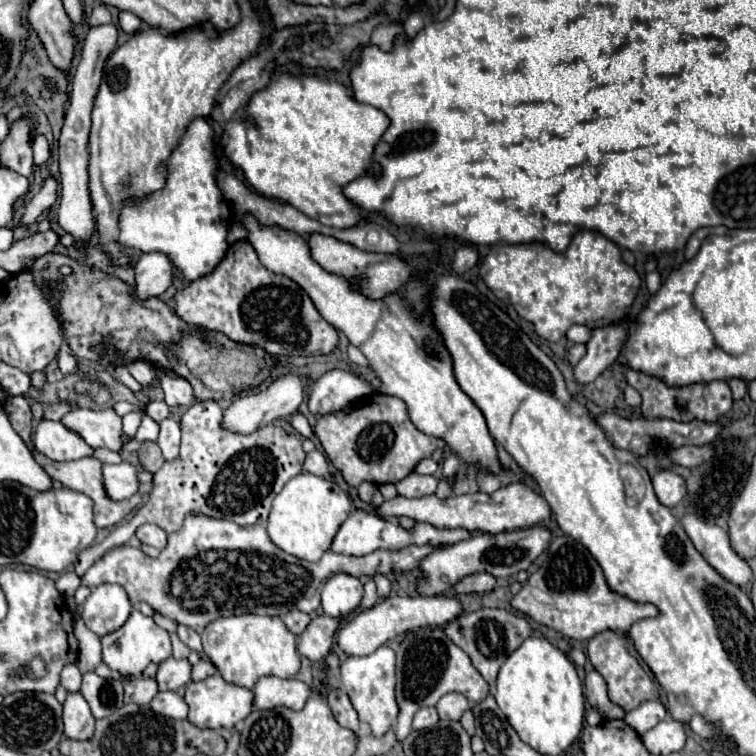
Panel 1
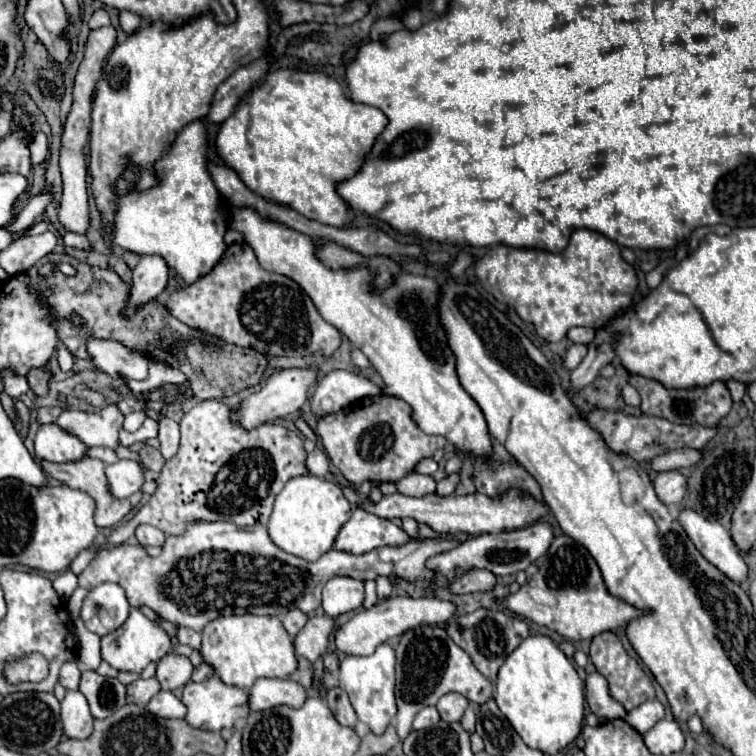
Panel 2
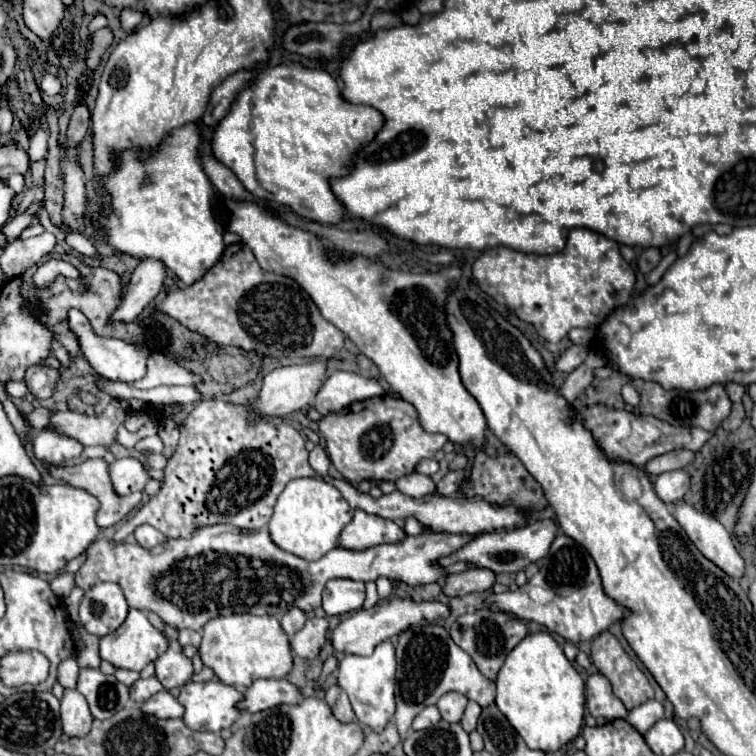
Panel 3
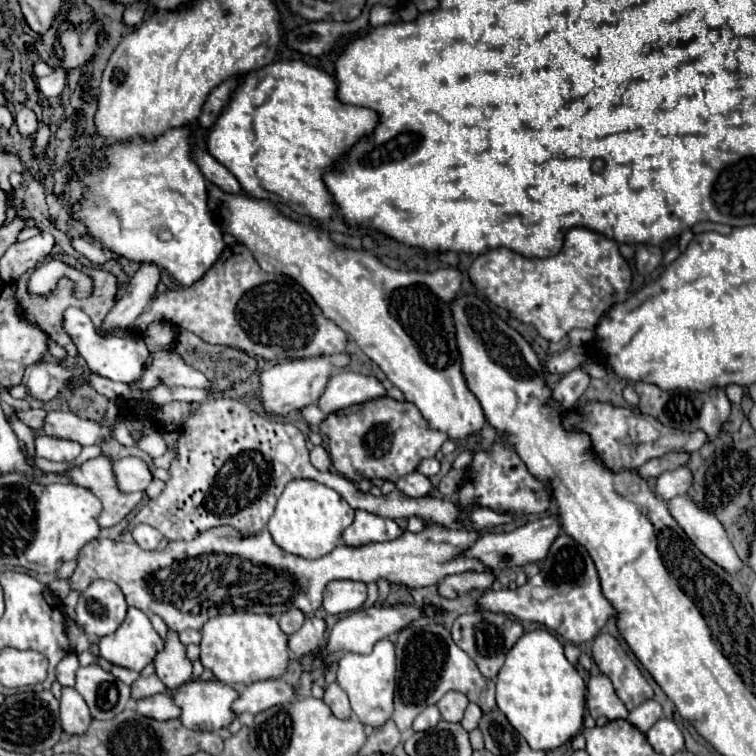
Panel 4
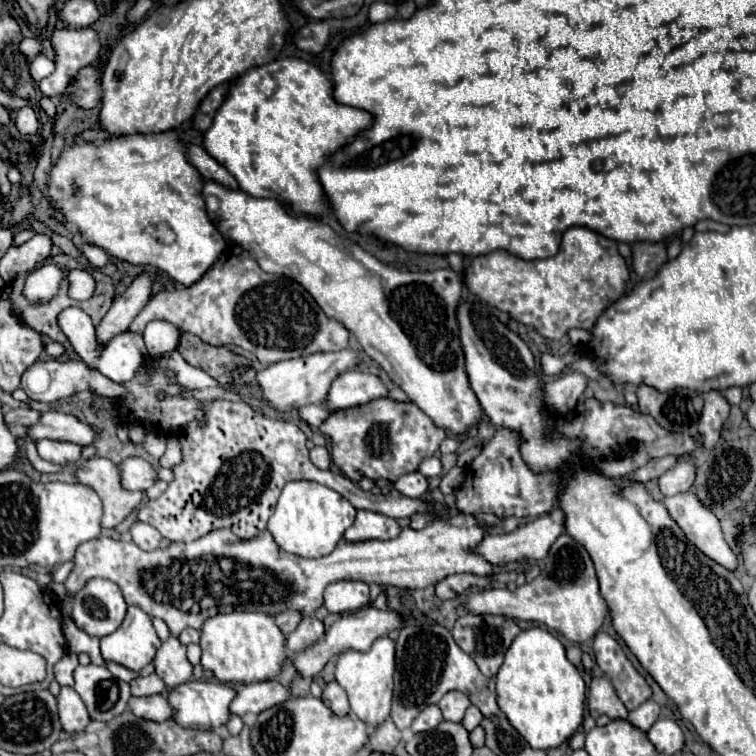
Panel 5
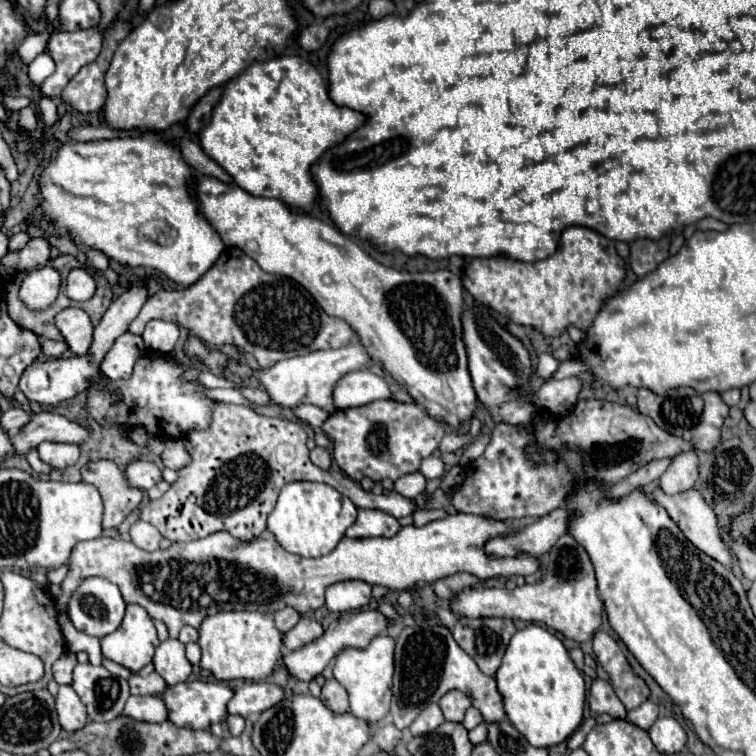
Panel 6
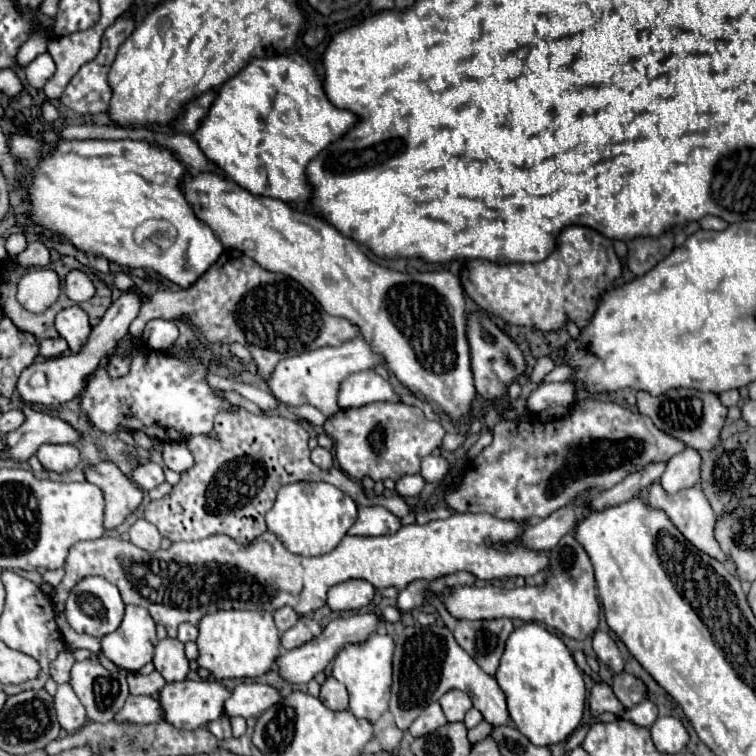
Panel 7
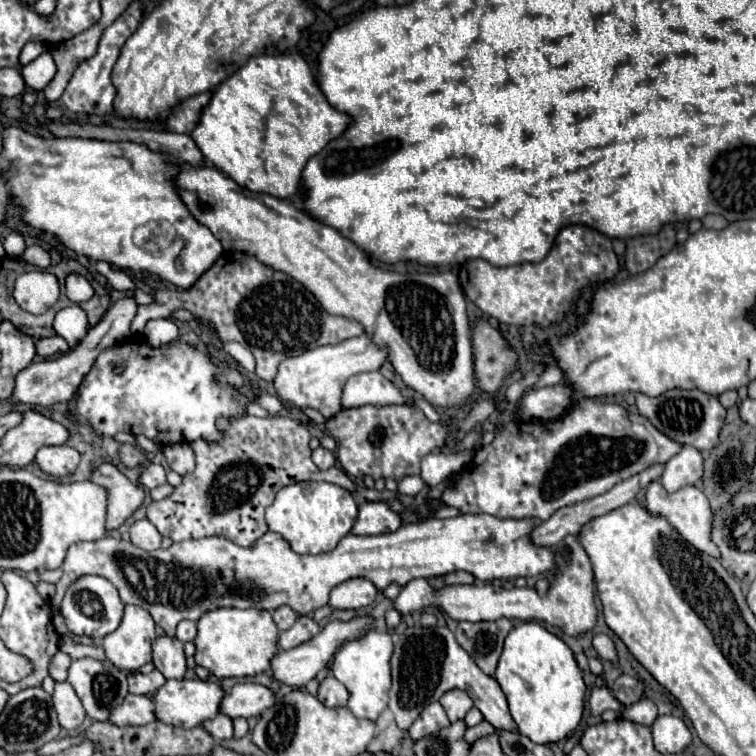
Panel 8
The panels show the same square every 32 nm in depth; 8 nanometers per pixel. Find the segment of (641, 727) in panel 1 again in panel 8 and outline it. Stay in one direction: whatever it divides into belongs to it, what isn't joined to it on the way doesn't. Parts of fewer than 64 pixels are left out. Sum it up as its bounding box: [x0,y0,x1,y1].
[622,698,658,726]

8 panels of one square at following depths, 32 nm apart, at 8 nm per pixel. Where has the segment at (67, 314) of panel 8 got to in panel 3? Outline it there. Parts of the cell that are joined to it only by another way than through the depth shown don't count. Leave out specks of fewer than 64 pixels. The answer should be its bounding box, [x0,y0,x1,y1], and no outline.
[68,308,150,384]

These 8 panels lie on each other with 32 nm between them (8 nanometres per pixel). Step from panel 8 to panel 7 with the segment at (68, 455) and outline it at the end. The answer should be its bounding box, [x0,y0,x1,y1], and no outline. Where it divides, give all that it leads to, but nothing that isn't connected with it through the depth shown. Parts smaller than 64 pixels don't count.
[36,444,80,474]

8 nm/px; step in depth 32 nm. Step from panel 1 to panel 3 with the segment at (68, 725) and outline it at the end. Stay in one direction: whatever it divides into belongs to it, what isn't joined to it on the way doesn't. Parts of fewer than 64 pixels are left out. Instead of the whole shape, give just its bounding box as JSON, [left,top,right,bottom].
[60,688,94,736]

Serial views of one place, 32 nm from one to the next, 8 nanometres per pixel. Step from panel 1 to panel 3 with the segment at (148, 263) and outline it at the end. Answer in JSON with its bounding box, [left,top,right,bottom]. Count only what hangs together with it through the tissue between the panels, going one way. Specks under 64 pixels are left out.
[110,260,164,322]

